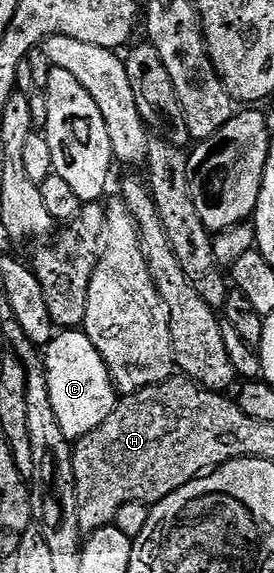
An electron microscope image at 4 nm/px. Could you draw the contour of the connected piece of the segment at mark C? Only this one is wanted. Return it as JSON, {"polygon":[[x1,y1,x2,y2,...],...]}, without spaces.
{"polygon":[[63,329,44,347,44,361,48,376,48,396,52,396,52,408,64,436,77,440,88,436,114,411,120,395,110,379,106,362,96,352,96,344,88,340,85,329]]}

